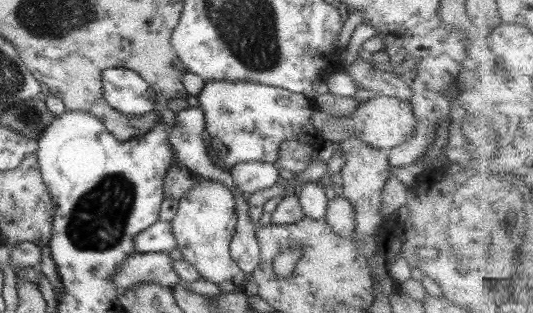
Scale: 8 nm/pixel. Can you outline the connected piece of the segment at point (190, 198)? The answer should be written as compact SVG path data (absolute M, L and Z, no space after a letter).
M200 178L199 182L182 199L178 200L176 214L169 221L175 248L184 262L196 268L198 276L220 287L240 290L245 279L229 254L229 241L235 232L236 214L231 191L220 182Z

